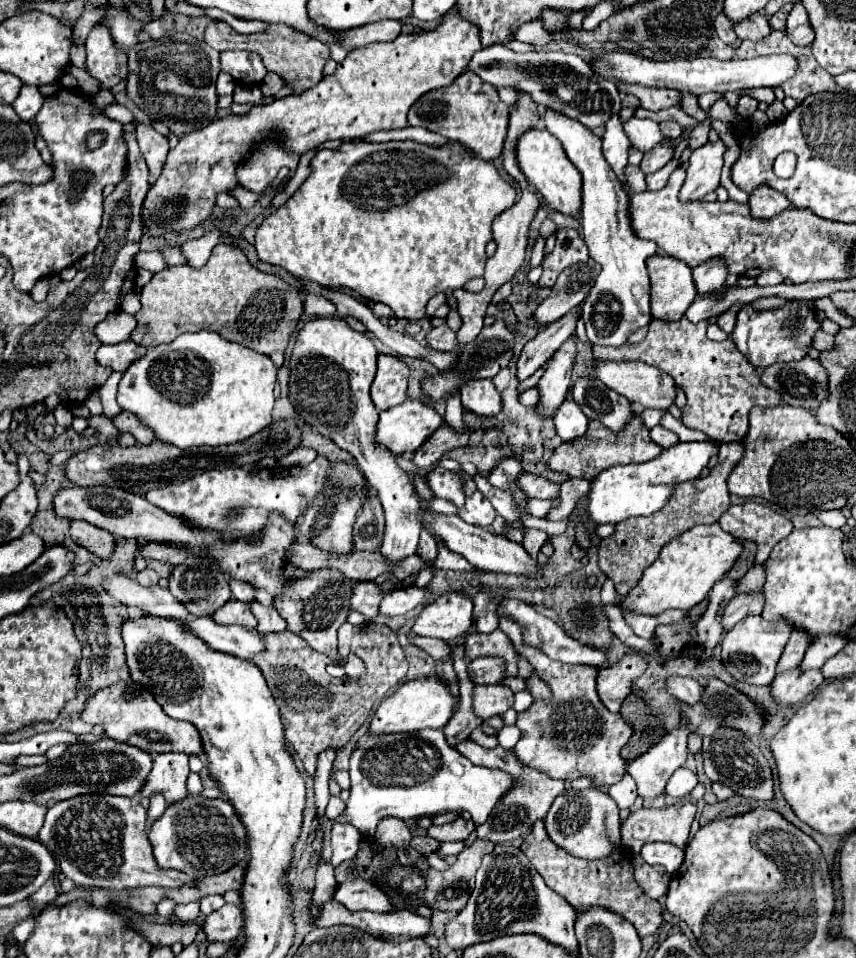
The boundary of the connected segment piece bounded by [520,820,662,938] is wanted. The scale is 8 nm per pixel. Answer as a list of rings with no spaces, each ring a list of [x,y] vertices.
[[[538,820],[532,824],[532,832],[524,838],[520,850],[528,856],[528,860],[534,864],[534,868],[542,874],[546,884],[558,892],[560,896],[566,898],[566,902],[578,910],[578,912],[588,912],[590,908],[606,908],[628,922],[634,924],[638,930],[638,936],[650,936],[656,934],[658,926],[662,924],[662,908],[656,900],[648,898],[640,886],[636,886],[632,878],[632,864],[630,864],[630,854],[628,852],[614,852],[612,856],[600,860],[600,862],[584,862],[580,858],[572,858],[564,850],[560,850],[556,844],[546,838],[544,822]]]

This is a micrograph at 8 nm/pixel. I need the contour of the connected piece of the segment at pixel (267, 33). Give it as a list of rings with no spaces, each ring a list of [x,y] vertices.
[[[214,20],[204,32],[204,42],[216,48],[218,52],[224,50],[256,52],[262,58],[266,70],[278,74],[284,80],[284,86],[292,90],[292,94],[300,94],[300,86],[314,86],[324,76],[322,68],[330,58],[328,46],[316,42],[314,38],[304,38],[304,34],[288,30],[288,26],[268,26],[264,32],[258,34],[238,34],[224,20]]]

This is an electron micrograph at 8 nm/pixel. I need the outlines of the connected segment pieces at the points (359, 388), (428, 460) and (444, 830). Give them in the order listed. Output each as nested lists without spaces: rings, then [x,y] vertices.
[[[312,318],[298,332],[292,356],[290,356],[290,384],[288,394],[296,412],[322,436],[328,436],[336,446],[350,452],[368,484],[378,490],[378,498],[386,514],[386,532],[380,552],[398,562],[410,554],[416,554],[422,524],[418,518],[420,500],[416,490],[404,472],[396,464],[396,456],[376,442],[378,410],[370,398],[372,378],[376,374],[376,346],[362,334],[352,330],[342,318]]]
[[[444,424],[440,430],[436,430],[436,434],[432,434],[432,438],[428,438],[428,442],[424,442],[424,446],[420,450],[416,450],[414,464],[420,468],[426,468],[426,466],[438,462],[446,452],[468,446],[472,432],[474,430],[464,430],[458,434],[452,426]]]
[[[458,818],[450,824],[444,824],[444,826],[436,826],[432,824],[428,828],[428,836],[436,838],[438,842],[450,842],[450,840],[466,840],[472,832],[476,830],[476,824],[472,820],[464,820],[464,818]]]

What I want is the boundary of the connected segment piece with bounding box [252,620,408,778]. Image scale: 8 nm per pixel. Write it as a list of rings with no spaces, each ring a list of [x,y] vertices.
[[[366,620],[360,626],[346,622],[338,630],[338,652],[352,652],[366,664],[366,672],[354,680],[330,678],[326,672],[330,658],[312,650],[308,642],[294,632],[268,634],[264,636],[264,644],[268,644],[268,654],[260,654],[260,658],[254,658],[252,662],[262,670],[282,716],[288,720],[286,744],[294,749],[304,764],[304,770],[312,778],[320,752],[328,748],[344,748],[354,732],[364,724],[378,700],[382,700],[408,670],[408,662],[398,644],[396,632],[374,620]]]

